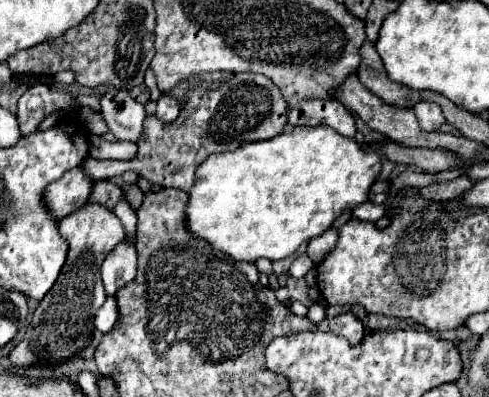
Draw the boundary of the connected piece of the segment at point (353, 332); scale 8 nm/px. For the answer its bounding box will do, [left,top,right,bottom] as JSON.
[319,312,365,346]

